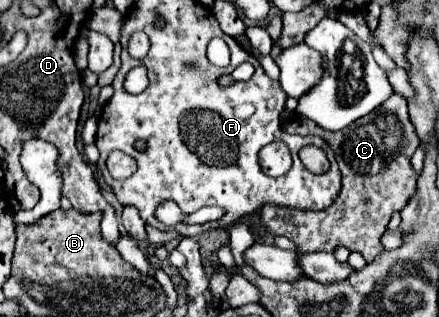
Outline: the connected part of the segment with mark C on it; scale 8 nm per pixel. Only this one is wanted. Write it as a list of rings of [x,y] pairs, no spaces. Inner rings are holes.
[[[392,94],[376,112],[364,116],[364,120],[356,120],[356,124],[350,124],[340,132],[328,132],[308,118],[296,118],[284,124],[282,130],[290,134],[322,136],[336,154],[342,172],[342,190],[332,208],[318,212],[264,206],[259,212],[262,226],[274,236],[290,238],[300,254],[316,250],[334,252],[338,246],[344,246],[350,252],[360,252],[366,262],[372,262],[384,250],[380,240],[392,214],[400,212],[416,192],[418,174],[410,166],[410,158],[416,152],[420,138],[410,124],[406,98]],[[380,130],[394,130],[394,142],[390,144]]]

